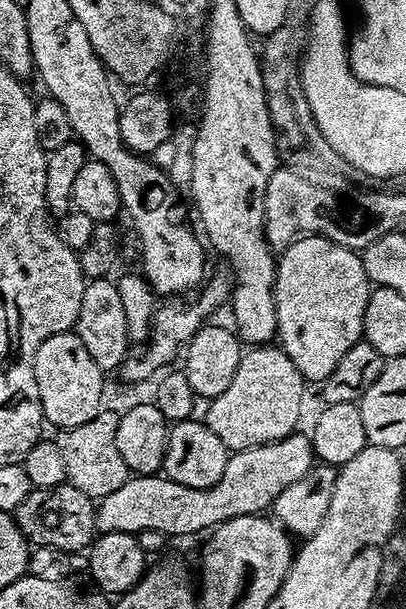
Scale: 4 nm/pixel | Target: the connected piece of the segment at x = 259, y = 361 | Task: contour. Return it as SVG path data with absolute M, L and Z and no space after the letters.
M273 343L254 345L242 352L231 387L208 402L209 410L203 414L203 420L230 451L281 441L300 426L297 424L305 405L305 388L305 376L291 363L284 349Z

